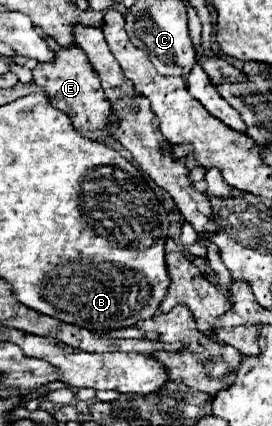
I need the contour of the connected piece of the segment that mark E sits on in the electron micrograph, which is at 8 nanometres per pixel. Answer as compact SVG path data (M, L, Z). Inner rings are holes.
M44 35L44 39L46 39L48 47L52 51L56 51L56 59L38 63L32 69L32 83L38 85L48 95L50 103L56 109L62 109L64 113L68 113L68 117L72 119L74 127L80 133L88 133L88 131L94 131L94 129L106 129L110 121L114 123L116 117L112 117L112 113L110 113L110 103L102 93L100 79L94 73L92 65L88 63L84 51L78 45L62 47L52 37L46 37L46 35Z

